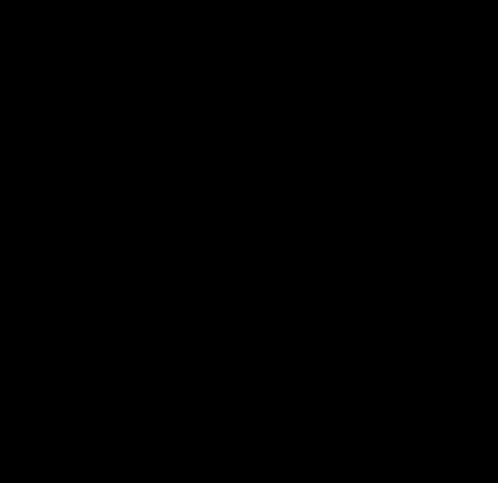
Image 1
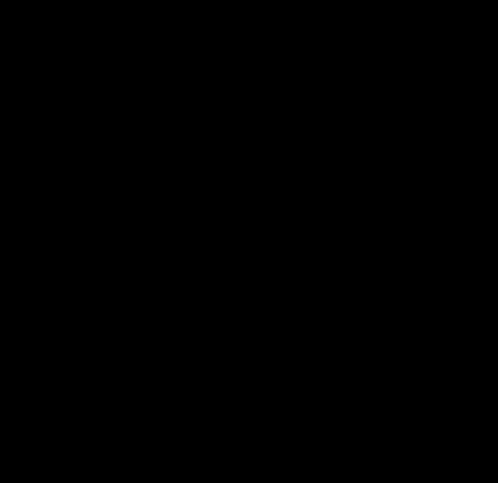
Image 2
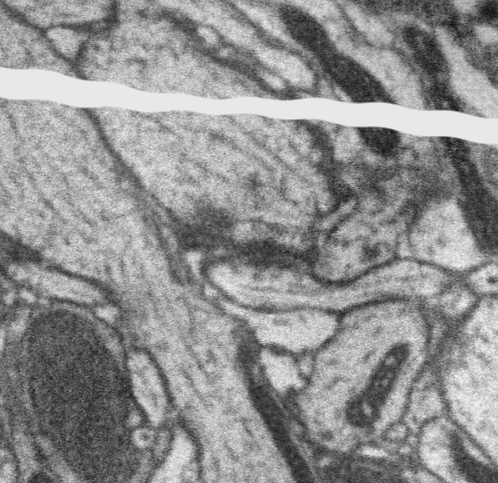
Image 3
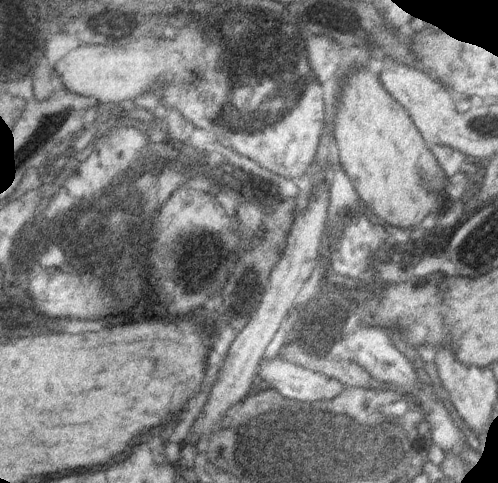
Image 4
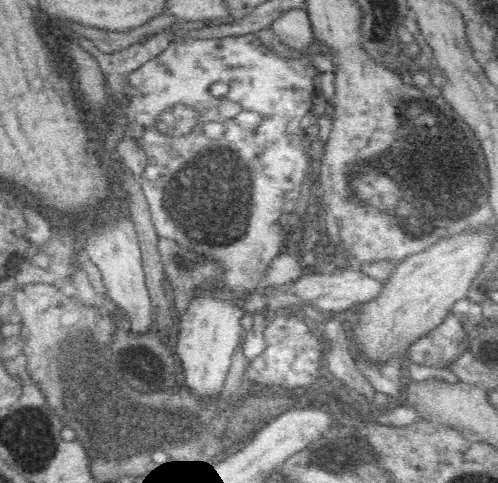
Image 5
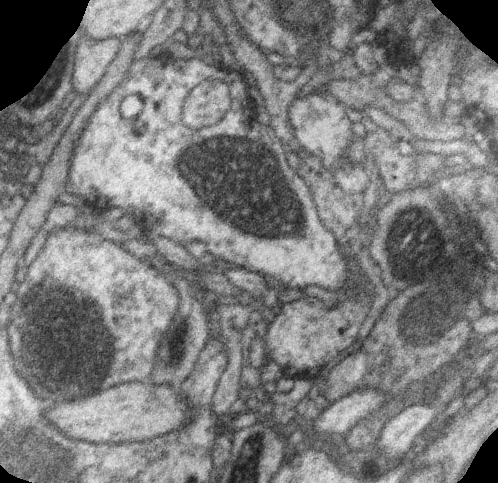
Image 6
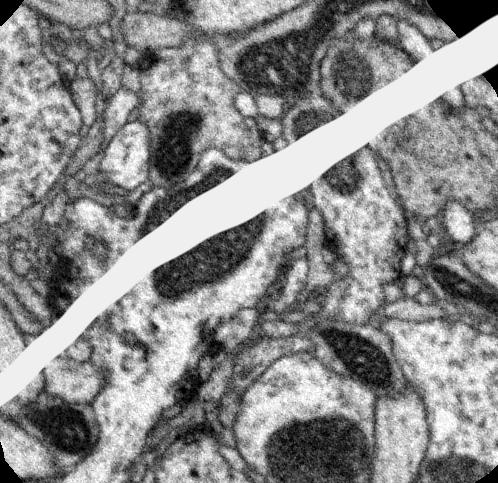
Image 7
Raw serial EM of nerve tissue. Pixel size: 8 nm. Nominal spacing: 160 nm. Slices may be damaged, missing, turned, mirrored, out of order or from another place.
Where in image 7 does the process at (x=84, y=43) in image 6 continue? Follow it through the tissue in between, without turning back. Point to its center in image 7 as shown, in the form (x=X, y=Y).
(x=73, y=381)

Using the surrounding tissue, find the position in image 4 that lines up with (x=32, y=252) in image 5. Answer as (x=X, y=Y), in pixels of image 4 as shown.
(x=172, y=444)

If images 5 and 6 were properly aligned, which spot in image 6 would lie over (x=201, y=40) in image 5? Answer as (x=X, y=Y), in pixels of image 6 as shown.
(x=126, y=75)

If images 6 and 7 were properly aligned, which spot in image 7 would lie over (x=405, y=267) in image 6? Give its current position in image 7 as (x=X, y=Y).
(x=296, y=83)

